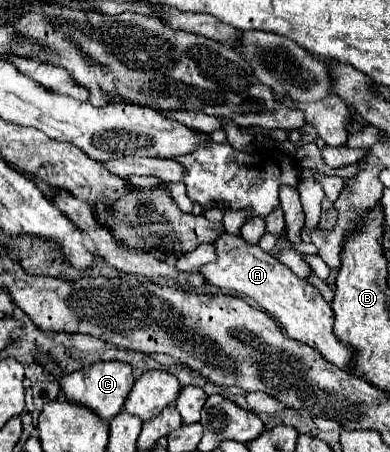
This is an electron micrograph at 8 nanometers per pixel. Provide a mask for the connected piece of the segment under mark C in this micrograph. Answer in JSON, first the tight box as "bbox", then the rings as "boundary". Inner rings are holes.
{"bbox":[60,361,134,419],"boundary":[[[120,361],[92,363],[88,367],[74,371],[74,373],[68,373],[60,379],[60,387],[62,387],[68,401],[78,403],[78,405],[86,405],[88,409],[98,413],[102,419],[112,419],[116,413],[122,411],[122,405],[132,389],[132,385],[134,385],[132,367],[128,363],[120,363]]]}

